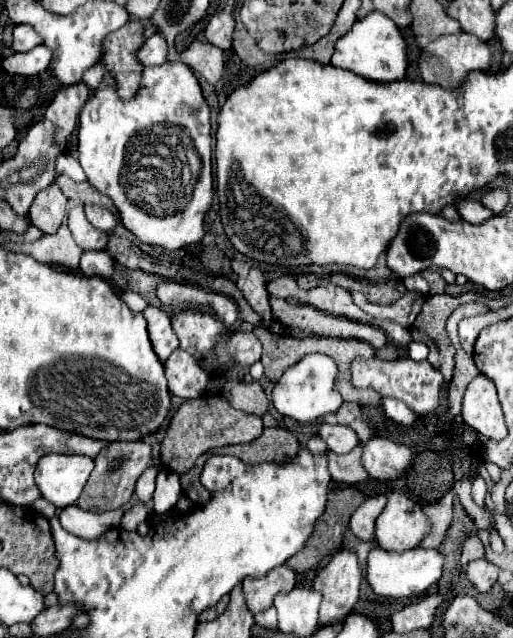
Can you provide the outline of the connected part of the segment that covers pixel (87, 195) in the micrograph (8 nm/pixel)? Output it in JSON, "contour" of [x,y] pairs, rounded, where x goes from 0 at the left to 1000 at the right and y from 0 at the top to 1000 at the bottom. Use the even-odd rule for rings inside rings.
{"contour":[[[111,274],[107,284],[111,284],[115,296],[127,303],[131,312],[154,315],[154,318],[162,318],[162,321],[201,321],[201,324],[209,324],[212,331],[220,331],[220,334],[228,337],[228,331],[224,331],[224,324],[220,324],[216,312],[205,309],[205,306],[197,306],[197,303],[193,303],[189,296],[181,296],[173,287],[150,287],[150,284],[142,284],[138,277],[127,277],[127,274]]]}

